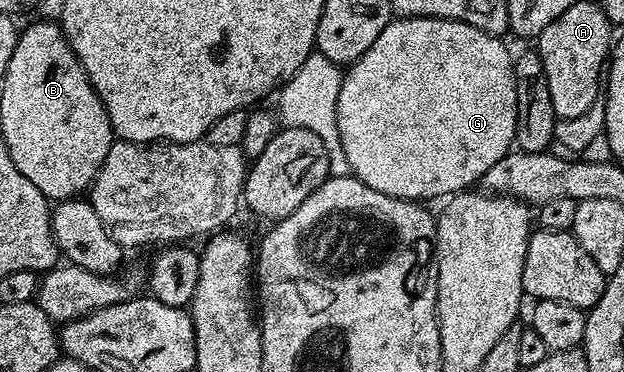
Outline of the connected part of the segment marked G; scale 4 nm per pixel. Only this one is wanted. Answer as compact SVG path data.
M398 18L382 28L382 36L366 48L366 52L357 62L344 70L342 92L338 92L338 136L342 140L342 152L346 152L348 169L362 184L395 198L447 199L449 196L467 191L479 183L480 178L498 160L502 160L513 149L516 140L516 93L514 92L513 51L504 47L503 37L487 34L465 22L442 20L441 18Z

